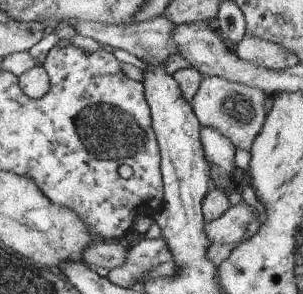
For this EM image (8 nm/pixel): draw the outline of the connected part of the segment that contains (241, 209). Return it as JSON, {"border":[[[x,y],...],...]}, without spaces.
{"border":[[[246,202],[229,207],[229,210],[213,222],[205,223],[203,230],[211,245],[235,244],[243,240],[247,226],[258,218],[257,210]]]}

